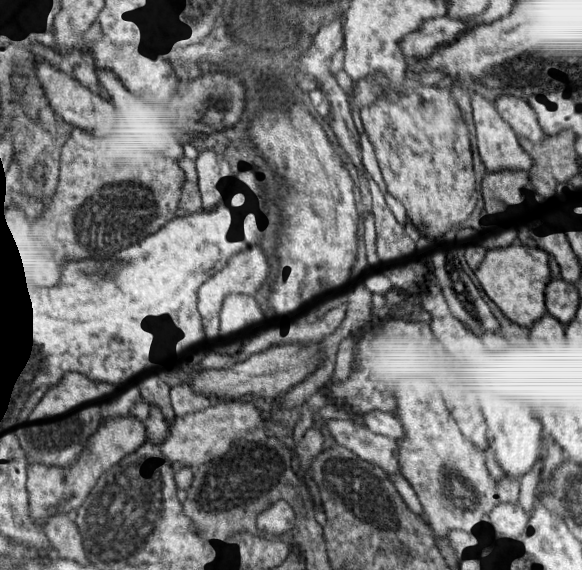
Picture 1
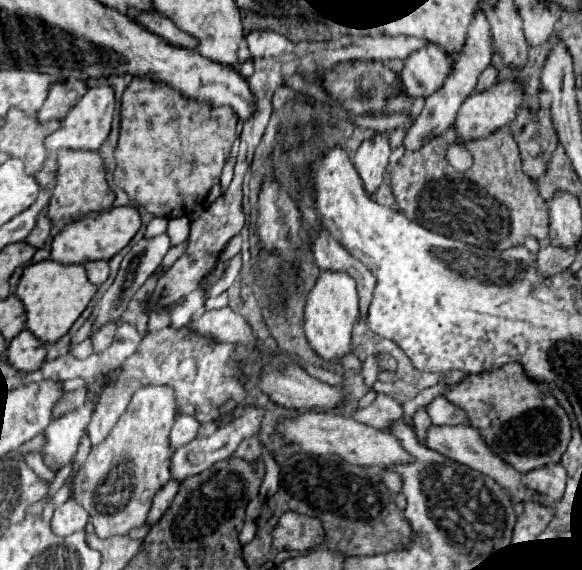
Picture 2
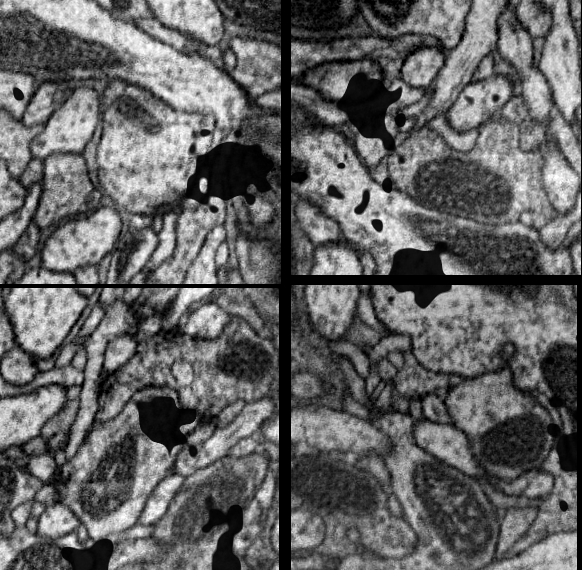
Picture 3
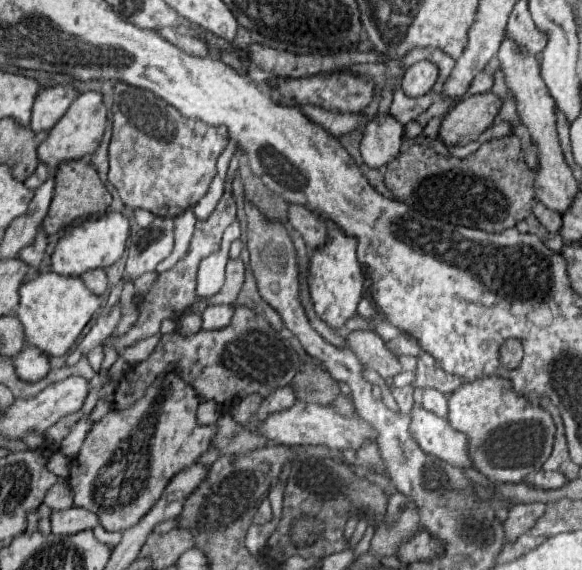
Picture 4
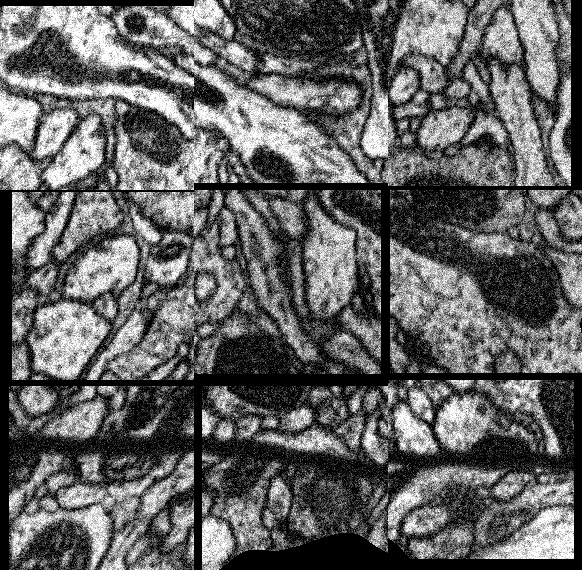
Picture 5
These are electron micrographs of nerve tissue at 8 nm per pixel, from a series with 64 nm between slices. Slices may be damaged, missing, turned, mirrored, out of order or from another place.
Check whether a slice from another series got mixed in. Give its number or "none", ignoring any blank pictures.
none

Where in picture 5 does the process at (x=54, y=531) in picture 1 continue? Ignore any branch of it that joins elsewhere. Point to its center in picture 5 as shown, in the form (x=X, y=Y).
(x=510, y=486)

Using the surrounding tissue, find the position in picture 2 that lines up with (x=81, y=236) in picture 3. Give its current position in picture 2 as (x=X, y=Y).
(x=93, y=234)

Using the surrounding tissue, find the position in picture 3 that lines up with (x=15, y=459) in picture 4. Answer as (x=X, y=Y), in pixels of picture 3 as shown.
(x=2, y=461)

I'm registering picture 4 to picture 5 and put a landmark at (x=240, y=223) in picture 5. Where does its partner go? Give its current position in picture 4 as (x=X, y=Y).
(x=249, y=217)

